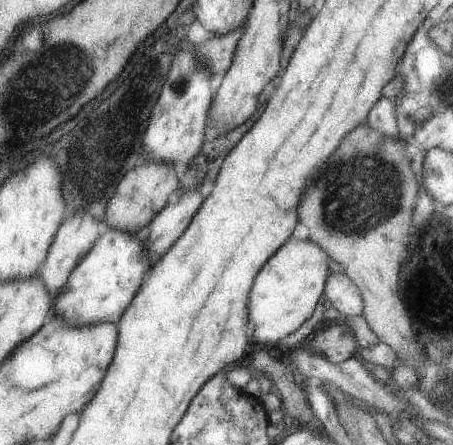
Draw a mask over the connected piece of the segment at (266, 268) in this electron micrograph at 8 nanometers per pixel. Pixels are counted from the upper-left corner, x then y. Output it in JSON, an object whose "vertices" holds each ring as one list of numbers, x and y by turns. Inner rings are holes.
{"vertices":[[289,237,257,271,246,300,251,336,263,347,277,345,313,314,324,280,331,272,327,267,328,254,312,240]]}

